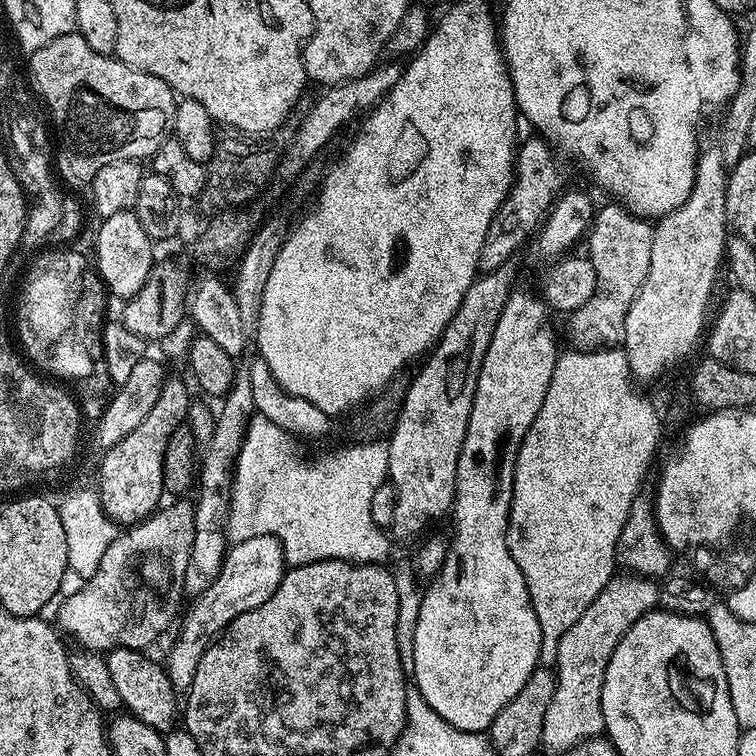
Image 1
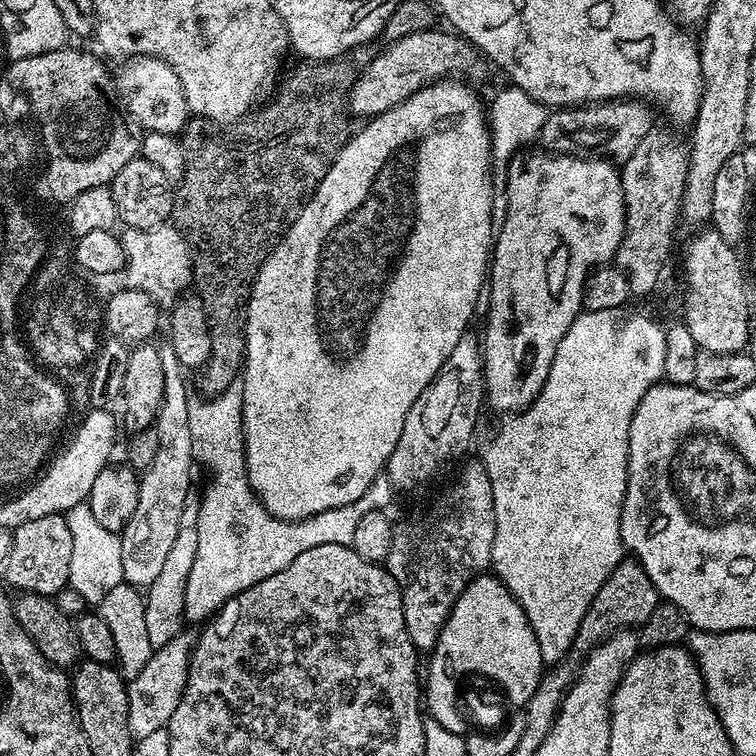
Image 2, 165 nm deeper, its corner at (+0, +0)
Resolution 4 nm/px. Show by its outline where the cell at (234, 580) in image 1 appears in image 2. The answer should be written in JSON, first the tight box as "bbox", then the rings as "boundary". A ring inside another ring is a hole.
{"bbox":[128,630,197,740],"boundary":[[[191,630],[175,635],[166,642],[165,646],[155,649],[148,664],[142,668],[142,672],[131,679],[128,690],[128,725],[135,739],[139,740],[156,730],[167,727],[170,718],[173,717],[185,690],[196,637],[197,633]]]}

